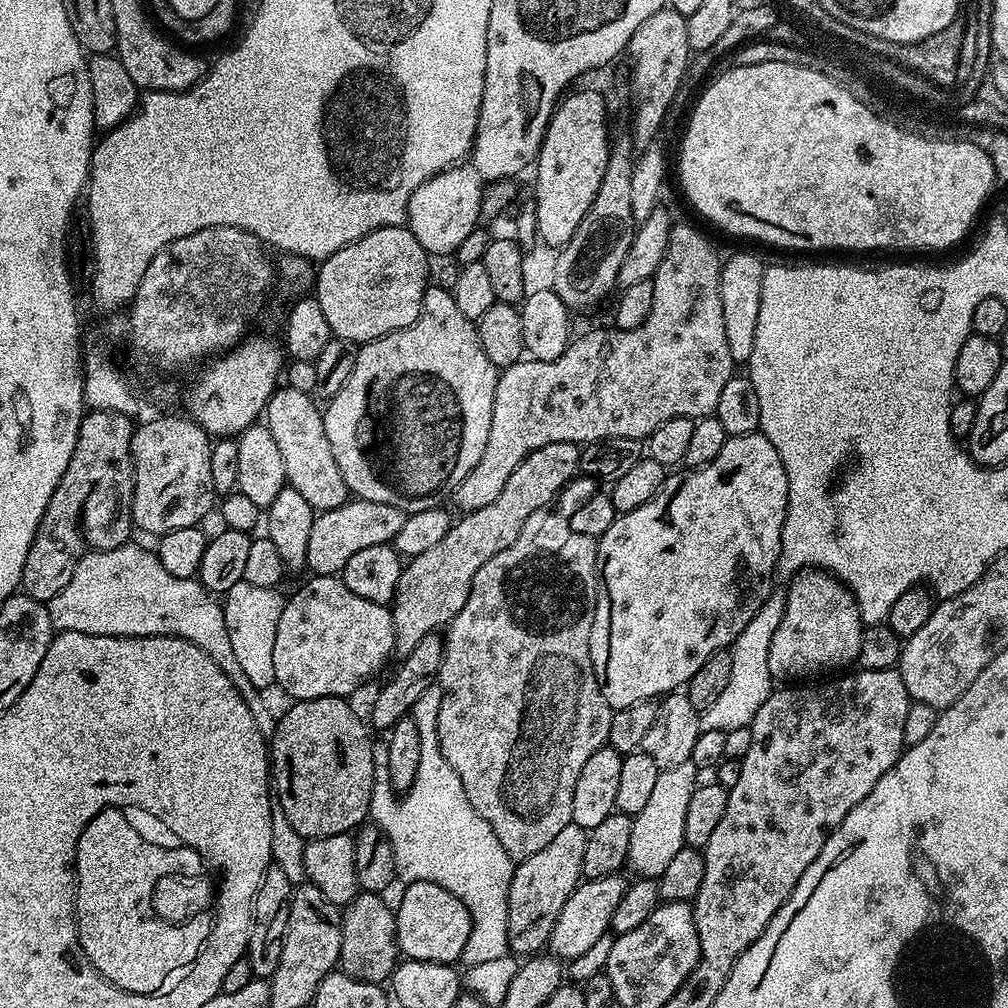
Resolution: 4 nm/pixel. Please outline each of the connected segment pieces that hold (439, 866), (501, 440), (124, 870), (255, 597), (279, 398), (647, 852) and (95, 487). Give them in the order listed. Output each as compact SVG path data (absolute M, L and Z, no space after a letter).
M433 682L414 702L411 717L418 726L421 738L422 756L418 765L418 774L413 785L398 800L380 800L374 798L368 807L371 823L381 828L394 850L396 875L405 885L422 882L434 882L442 886L442 890L450 890L454 898L458 898L466 906L472 919L470 938L466 938L466 950L462 957L465 965L471 966L478 962L491 962L494 958L509 955L508 946L508 895L512 881L514 861L506 854L502 842L498 842L498 834L490 830L490 822L470 806L466 798L466 790L462 790L462 778L454 774L454 770L446 762L438 746L438 706L440 705L440 685Z
M680 222L673 223L668 249L651 279L654 286L654 306L650 306L650 318L646 318L646 322L642 322L642 326L625 332L620 331L615 326L600 328L597 332L584 332L577 340L575 337L569 343L566 351L558 358L553 360L522 358L517 364L511 364L509 368L503 369L496 377L494 414L490 418L490 438L486 438L486 450L482 454L478 466L474 466L474 470L470 470L470 474L466 474L466 478L456 488L456 491L451 493L450 501L452 500L453 504L451 507L453 509L456 507L457 513L463 514L482 510L482 506L490 506L490 502L494 502L494 498L498 498L498 494L502 494L507 480L510 479L510 474L514 474L516 467L534 450L538 450L550 442L570 442L577 446L583 446L606 438L630 438L631 440L643 441L651 432L658 430L658 426L662 426L662 422L666 422L670 418L682 418L683 416L699 418L713 415L718 406L718 397L722 395L726 382L730 382L730 378L734 375L734 368L732 368L734 361L730 354L730 346L726 346L726 322L722 318L721 263L722 256L716 253L715 246L698 229L691 228L688 224L680 224Z
M103 808L88 823L86 830L82 830L80 841L76 847L76 936L80 940L80 949L84 951L86 958L90 958L93 966L114 986L134 994L151 996L159 993L177 973L187 970L196 961L200 947L204 945L212 929L213 915L214 880L210 875L208 865L200 856L192 856L192 852L164 852L161 848L152 848L152 844L147 844L142 837L136 836L135 830L128 828L128 824L124 824L124 820L120 820L120 809L118 808Z
M244 579L238 581L234 586L230 586L228 592L223 593L222 607L226 618L226 631L230 633L230 643L234 654L238 657L238 663L242 666L246 678L254 682L254 686L261 690L267 690L276 684L274 678L274 638L278 634L278 618L282 618L285 597L279 596L276 588L266 586L250 586L250 582Z
M287 386L277 387L268 399L266 423L274 442L278 442L278 451L282 453L282 463L286 465L286 481L317 513L332 511L350 500L342 470L334 462L330 442L326 438L324 418L321 409L316 409L313 397L302 390Z
M689 762L677 768L666 768L661 771L654 790L646 806L638 815L632 817L630 830L630 850L626 861L627 867L636 871L640 878L659 878L670 866L670 858L686 846L686 810L690 803L690 794L694 794L698 783L698 769Z
M89 411L80 419L78 442L74 446L74 454L70 454L70 466L66 466L66 474L58 482L50 502L40 519L38 530L34 534L34 542L26 554L26 566L22 581L22 592L41 602L54 598L61 592L66 582L72 580L76 563L86 551L84 539L88 539L93 549L114 550L120 544L127 544L133 539L132 523L132 491L134 490L134 474L136 465L132 462L132 434L134 420L121 412Z

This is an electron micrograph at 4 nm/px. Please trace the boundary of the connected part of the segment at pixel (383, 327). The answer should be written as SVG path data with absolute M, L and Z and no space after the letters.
M407 226L379 228L328 256L315 269L314 295L318 306L322 306L322 314L326 314L326 322L330 322L333 337L337 340L352 340L359 346L410 326L418 318L424 291L430 286L428 260L429 252L420 245L418 238L414 238Z

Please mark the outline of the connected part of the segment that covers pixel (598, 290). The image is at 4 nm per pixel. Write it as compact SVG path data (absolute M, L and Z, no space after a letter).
M625 134L617 140L615 137L606 162L606 174L602 174L602 186L598 186L598 194L586 218L580 220L578 230L574 230L574 238L570 238L570 242L566 242L556 252L557 266L553 286L558 298L562 298L569 310L596 308L608 295L611 297L617 287L618 270L622 270L626 250L630 250L638 227L638 221L634 218L634 206L630 202L634 163L632 148L634 149L634 140L631 135Z

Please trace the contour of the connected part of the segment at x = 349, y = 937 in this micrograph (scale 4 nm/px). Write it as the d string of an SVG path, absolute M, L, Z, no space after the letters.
M361 891L346 905L342 912L342 946L340 947L339 971L350 978L367 984L383 985L391 981L398 963L396 946L396 914L393 905L384 901L379 892Z

